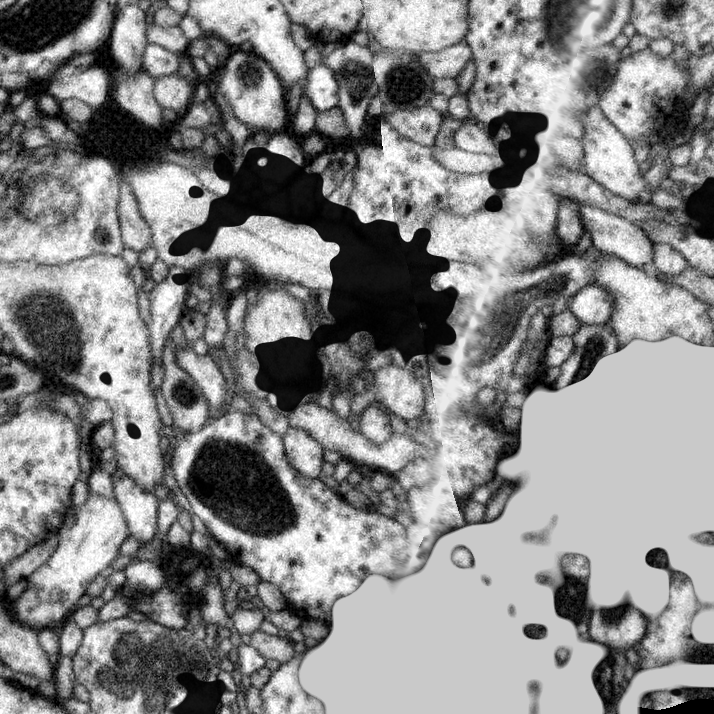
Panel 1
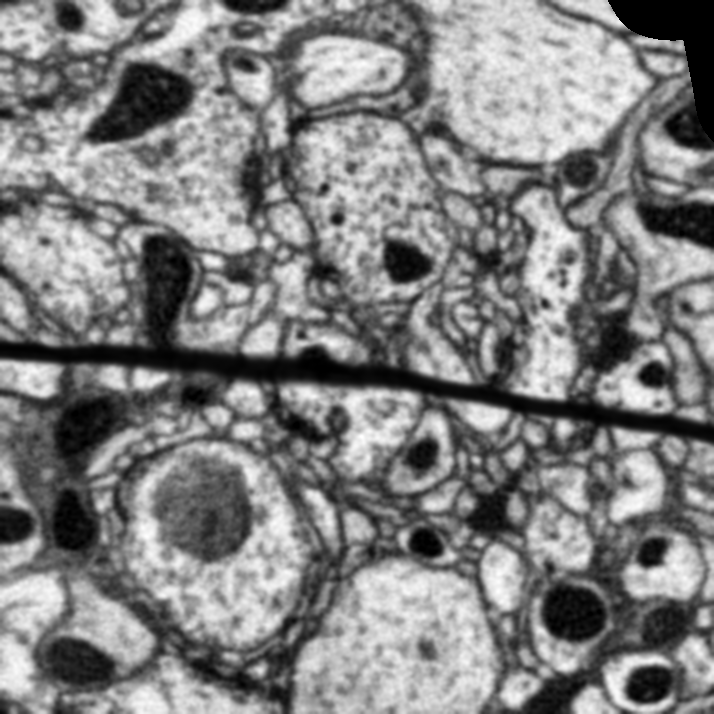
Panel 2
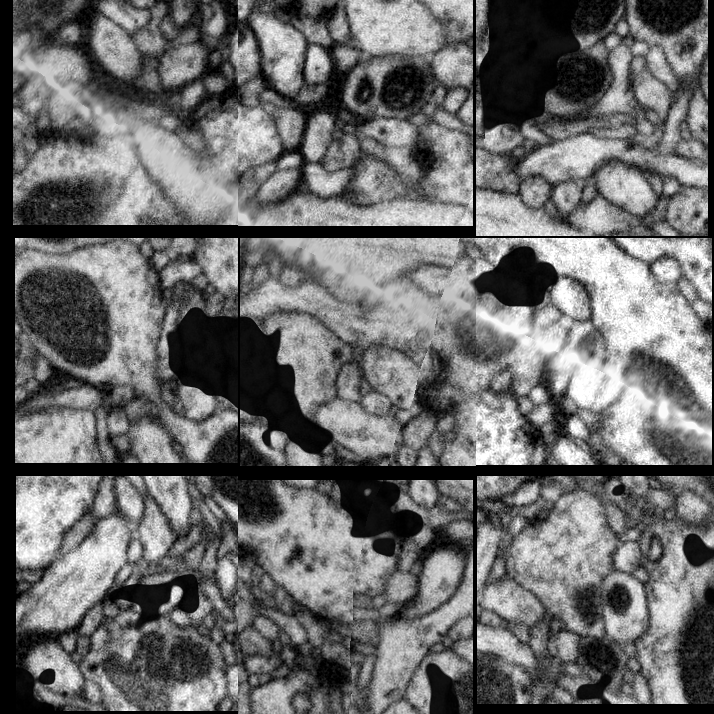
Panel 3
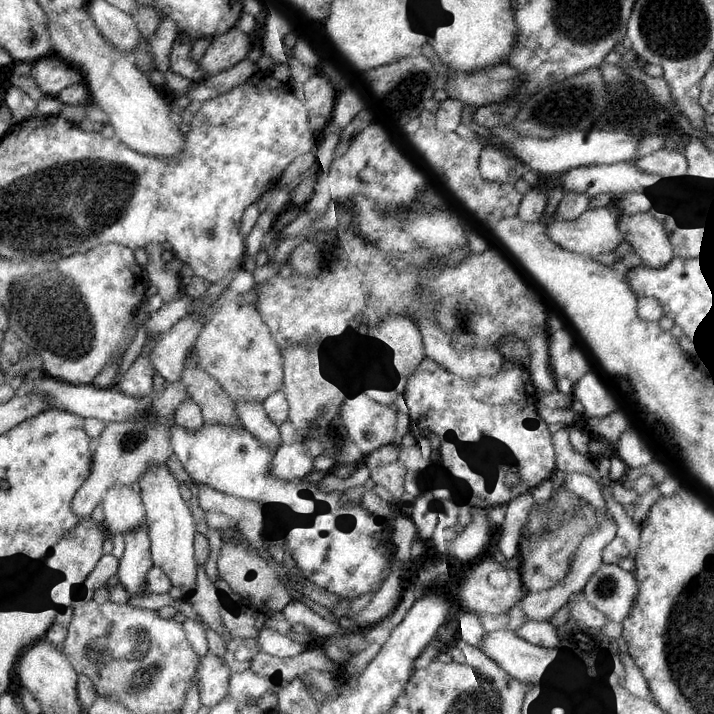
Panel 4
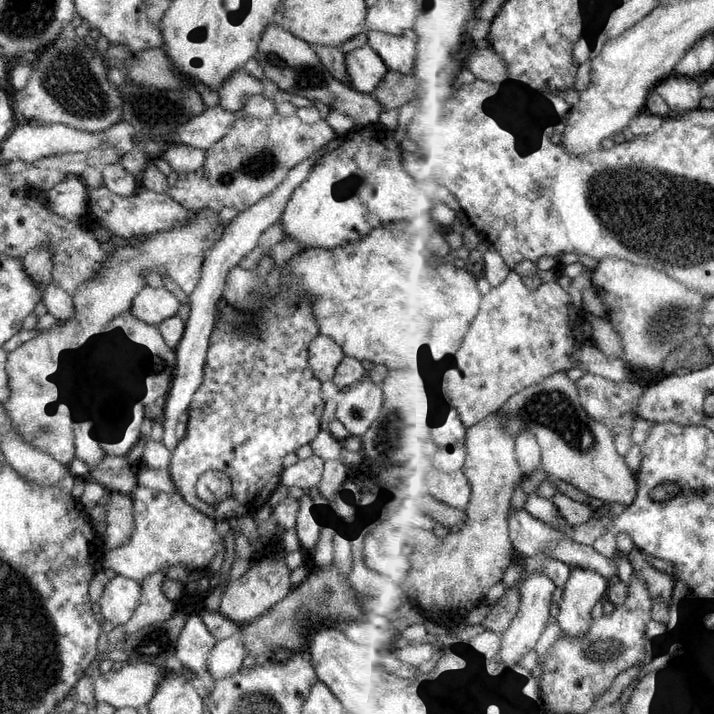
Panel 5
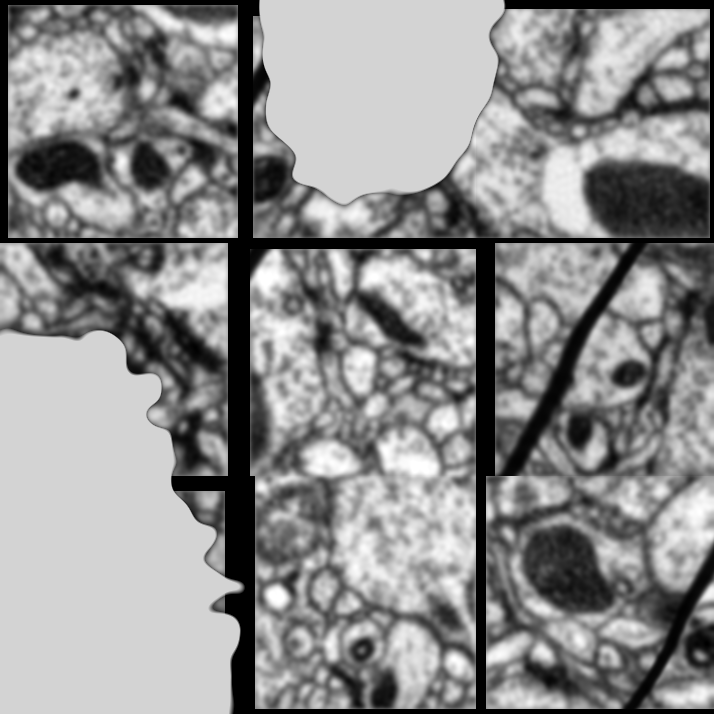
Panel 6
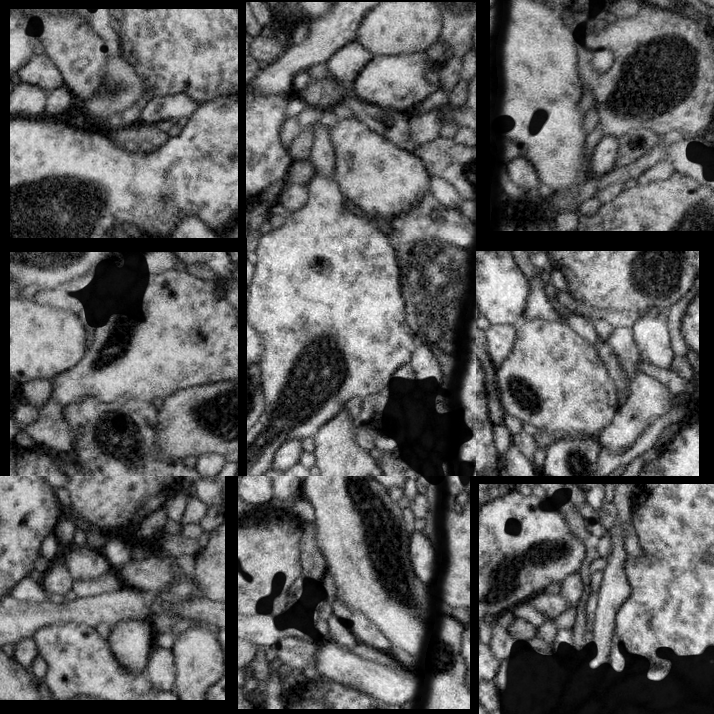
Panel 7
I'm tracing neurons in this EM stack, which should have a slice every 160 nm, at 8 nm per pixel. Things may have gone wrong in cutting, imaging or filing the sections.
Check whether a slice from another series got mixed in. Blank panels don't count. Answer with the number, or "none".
2

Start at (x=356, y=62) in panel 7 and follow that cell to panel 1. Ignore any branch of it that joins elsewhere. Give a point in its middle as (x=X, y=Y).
(x=228, y=1)

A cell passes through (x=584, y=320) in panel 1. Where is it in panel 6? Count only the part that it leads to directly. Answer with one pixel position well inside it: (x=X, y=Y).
(x=640, y=300)

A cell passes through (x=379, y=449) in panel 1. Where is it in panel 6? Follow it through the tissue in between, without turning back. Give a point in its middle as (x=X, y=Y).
(x=362, y=640)

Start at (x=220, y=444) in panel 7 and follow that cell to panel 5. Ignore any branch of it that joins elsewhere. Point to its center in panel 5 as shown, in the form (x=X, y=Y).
(x=573, y=448)

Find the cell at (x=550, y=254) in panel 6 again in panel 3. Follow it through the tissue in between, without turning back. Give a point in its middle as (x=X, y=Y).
(x=691, y=211)

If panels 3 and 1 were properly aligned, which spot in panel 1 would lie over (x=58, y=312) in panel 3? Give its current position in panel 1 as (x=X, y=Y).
(x=39, y=327)

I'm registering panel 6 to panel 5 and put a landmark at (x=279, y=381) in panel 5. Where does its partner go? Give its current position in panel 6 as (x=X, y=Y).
(x=277, y=615)

